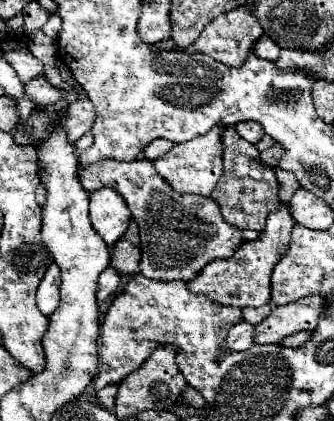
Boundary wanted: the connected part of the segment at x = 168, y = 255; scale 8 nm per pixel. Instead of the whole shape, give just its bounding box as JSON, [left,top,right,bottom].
[78,159,242,281]

